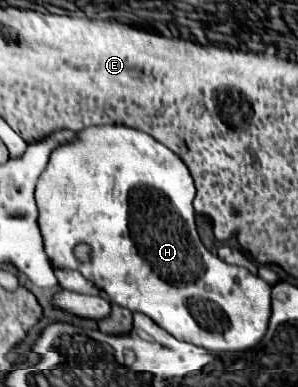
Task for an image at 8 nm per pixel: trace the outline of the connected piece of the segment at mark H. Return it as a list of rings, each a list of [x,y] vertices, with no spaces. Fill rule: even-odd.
[[[112,124],[90,126],[82,132],[78,132],[78,138],[74,142],[58,146],[50,154],[48,166],[40,174],[36,190],[34,190],[34,198],[36,198],[36,206],[38,206],[38,228],[40,228],[40,234],[42,234],[44,252],[46,252],[46,256],[48,256],[48,260],[54,268],[58,268],[58,270],[78,270],[88,282],[92,282],[96,288],[106,292],[112,304],[118,304],[118,306],[128,308],[132,312],[146,314],[160,328],[164,328],[168,334],[172,334],[174,338],[178,338],[182,342],[202,346],[210,352],[242,352],[242,350],[254,348],[254,344],[258,344],[262,340],[262,336],[266,334],[266,328],[268,328],[270,290],[272,288],[260,276],[250,274],[246,268],[226,264],[218,256],[214,256],[206,250],[206,246],[200,242],[200,236],[198,236],[196,224],[194,224],[194,208],[192,208],[194,196],[196,196],[194,180],[192,180],[186,164],[172,150],[168,150],[164,144],[160,144],[158,140],[154,140],[146,132],[140,132],[140,130],[134,130],[134,128],[128,128],[128,126],[112,126]],[[78,242],[86,242],[86,244],[92,246],[92,258],[86,264],[80,264],[72,254],[72,250]]]

